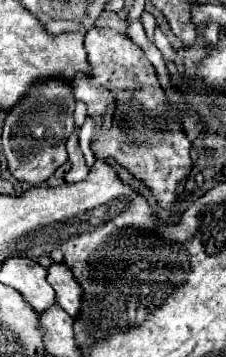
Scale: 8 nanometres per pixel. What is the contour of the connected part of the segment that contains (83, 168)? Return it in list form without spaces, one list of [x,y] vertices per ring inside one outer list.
[[[74,130],[74,134],[68,140],[68,160],[70,160],[72,168],[64,176],[61,183],[72,184],[84,180],[88,176],[88,166],[84,162],[84,156],[80,152],[80,146],[78,146],[78,130]]]

